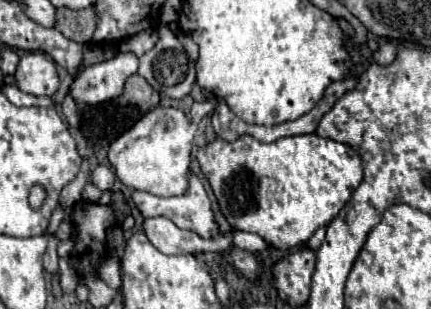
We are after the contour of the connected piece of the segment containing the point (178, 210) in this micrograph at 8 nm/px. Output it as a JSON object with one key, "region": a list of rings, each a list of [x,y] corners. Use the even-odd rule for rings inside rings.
{"region":[[[190,173],[190,187],[188,187],[188,191],[184,195],[180,195],[180,197],[156,197],[156,195],[150,195],[146,191],[134,191],[132,199],[134,199],[134,203],[138,205],[138,209],[140,209],[140,213],[144,217],[158,217],[158,215],[166,217],[174,225],[178,225],[180,229],[188,229],[188,231],[198,233],[202,239],[216,239],[220,235],[218,223],[214,219],[212,203],[210,203],[210,199],[206,195],[204,185],[200,183],[200,179],[194,173]]]}

